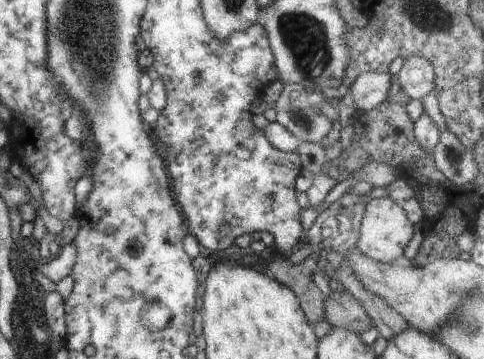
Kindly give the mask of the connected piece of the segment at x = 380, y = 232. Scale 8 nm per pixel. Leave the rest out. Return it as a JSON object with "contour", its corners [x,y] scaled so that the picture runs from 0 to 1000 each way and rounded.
{"contour":[[[804,546],[775,552],[754,574],[752,604],[742,632],[738,685],[754,713],[789,733],[818,727],[835,705],[835,688],[851,666],[851,624],[829,574]]]}

